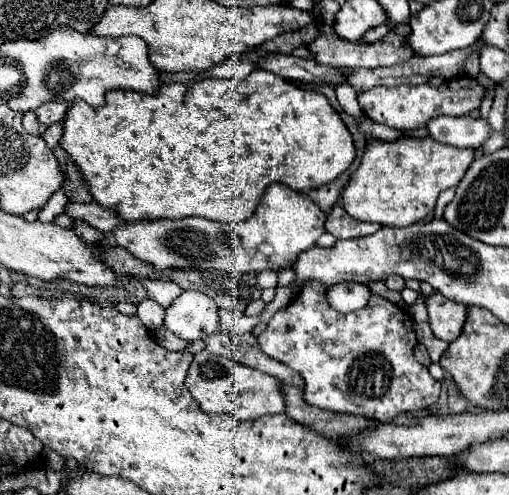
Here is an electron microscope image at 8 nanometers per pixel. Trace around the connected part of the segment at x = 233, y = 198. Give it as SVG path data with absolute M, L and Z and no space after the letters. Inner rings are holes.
M254 70L248 78L232 78L232 80L220 80L220 78L206 78L194 84L168 84L162 86L158 96L150 94L140 94L132 90L114 90L106 94L106 106L102 108L92 108L84 100L76 100L72 108L68 110L64 118L64 136L60 140L60 146L74 158L74 162L80 166L84 180L90 186L90 192L98 204L104 208L116 210L118 216L126 222L140 222L140 220L174 220L174 218L184 218L184 216L202 216L208 220L216 222L240 222L246 220L254 214L256 206L260 204L266 188L274 182L286 184L288 188L294 188L296 192L308 192L312 188L324 186L334 182L354 160L356 156L356 144L352 140L350 130L342 122L340 114L330 106L328 98L324 94L312 92L312 90L302 90L294 86L292 82L274 76L270 72Z

